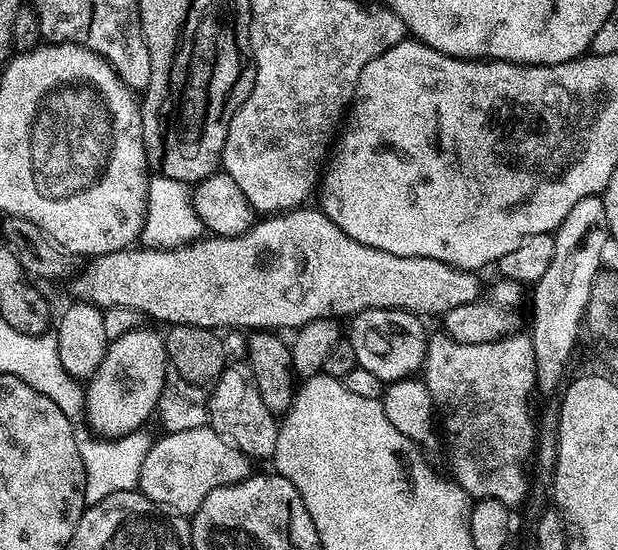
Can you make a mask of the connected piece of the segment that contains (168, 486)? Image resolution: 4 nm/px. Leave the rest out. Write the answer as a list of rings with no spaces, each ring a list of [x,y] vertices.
[[[209,425],[198,428],[191,428],[188,431],[176,431],[174,433],[163,433],[163,438],[151,445],[150,451],[144,457],[140,466],[140,474],[137,489],[141,490],[144,496],[148,496],[157,506],[167,511],[192,516],[204,504],[204,496],[221,486],[231,486],[242,482],[250,477],[252,473],[252,459],[242,450],[239,450],[229,440],[222,438]]]

